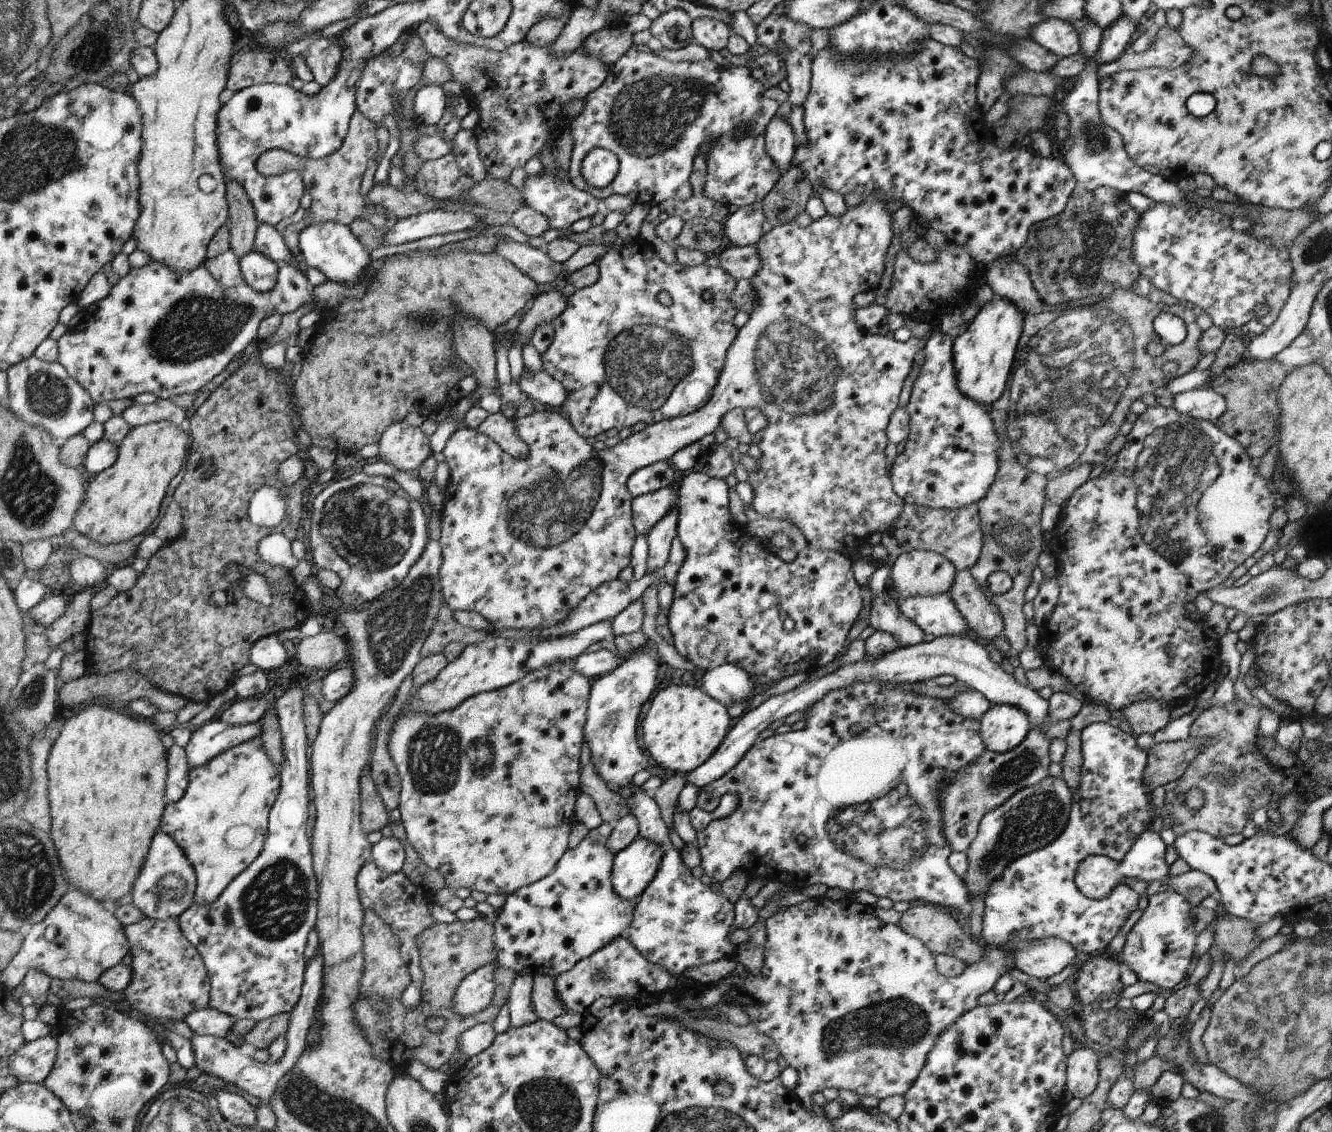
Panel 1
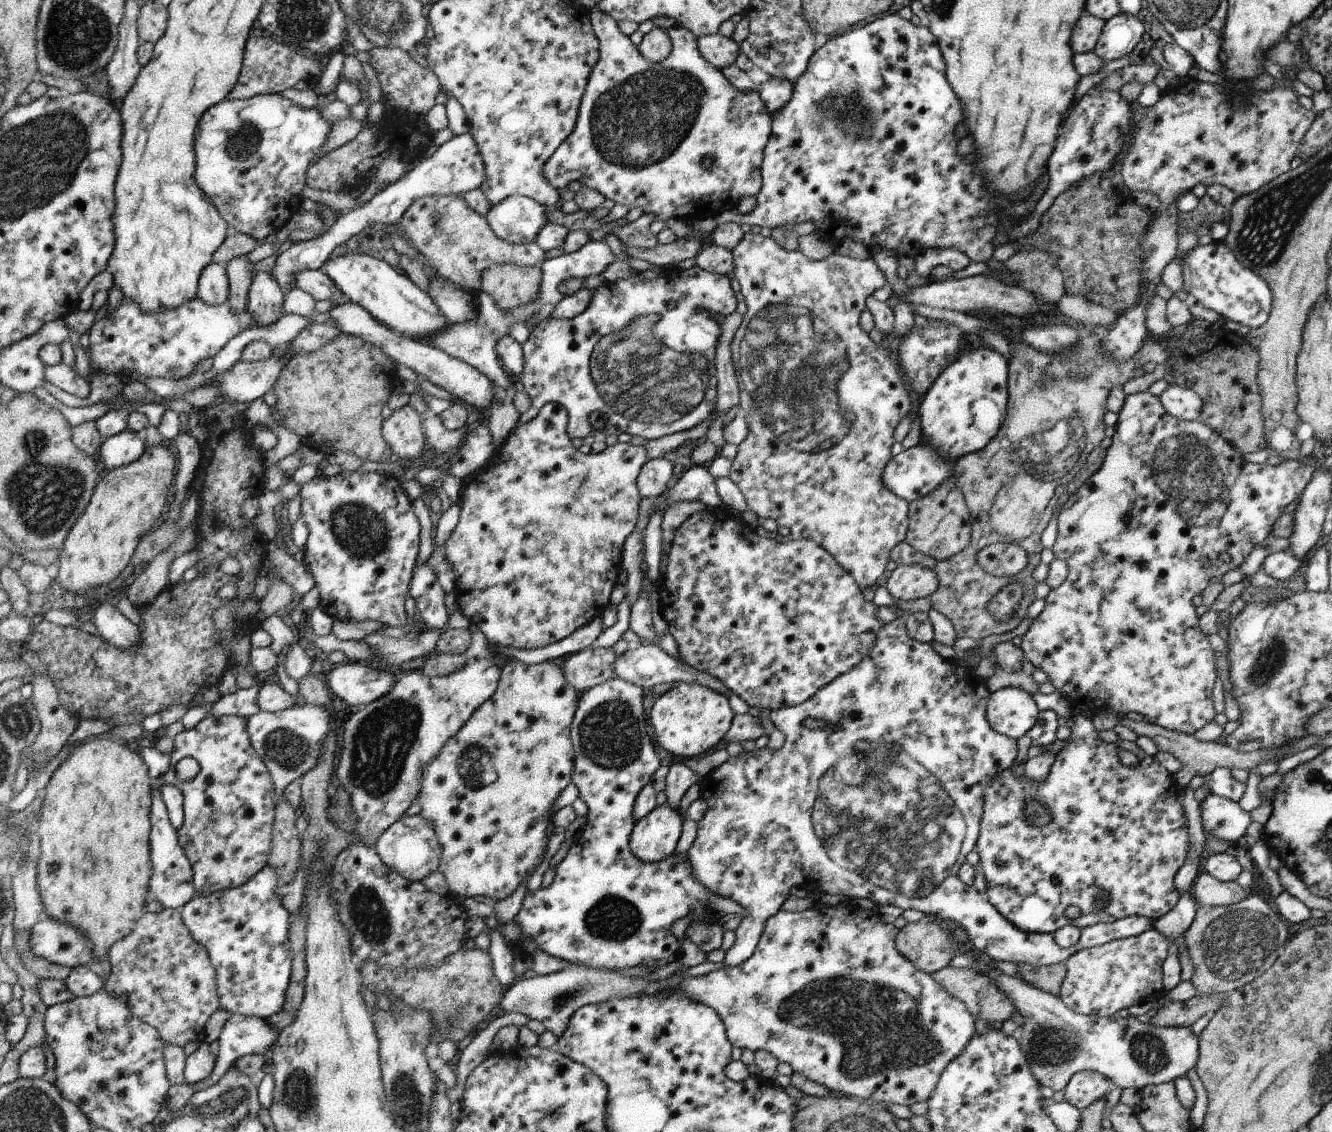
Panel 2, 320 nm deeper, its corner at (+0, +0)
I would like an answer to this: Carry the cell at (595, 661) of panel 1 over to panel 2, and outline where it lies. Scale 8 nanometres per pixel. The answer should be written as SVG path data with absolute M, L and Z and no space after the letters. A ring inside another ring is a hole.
M658 644L641 645L636 650L626 651L623 655L617 657L614 664L614 677L625 679L628 682L637 683L643 689L651 689L656 684L672 684L672 682L699 684L706 688L718 691L727 697L732 694L731 690L719 679L708 672L696 670L696 668L687 665L685 661L678 660L670 656L665 650L662 650Z

